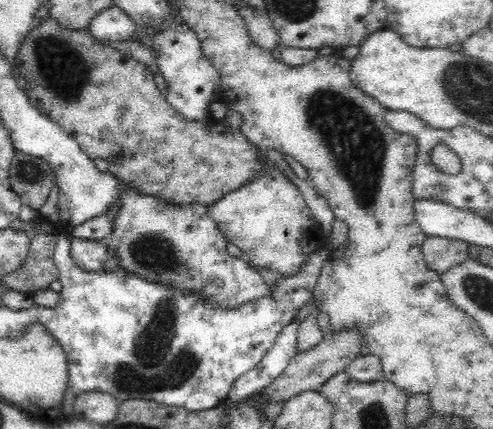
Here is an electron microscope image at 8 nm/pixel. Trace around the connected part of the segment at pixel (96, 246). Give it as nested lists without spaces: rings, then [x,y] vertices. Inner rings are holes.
[[[71,237],[68,243],[71,258],[76,266],[92,272],[103,269],[108,257],[108,247],[105,241],[86,240]]]

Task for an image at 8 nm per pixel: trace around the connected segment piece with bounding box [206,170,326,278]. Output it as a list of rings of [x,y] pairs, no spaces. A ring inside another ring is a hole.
[[[264,170],[250,182],[228,192],[216,203],[206,206],[215,224],[235,244],[250,263],[279,275],[298,275],[304,260],[324,253],[325,237],[319,231],[300,189],[282,170]]]

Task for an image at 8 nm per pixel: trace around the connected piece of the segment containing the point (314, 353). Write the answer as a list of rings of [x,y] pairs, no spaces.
[[[327,329],[323,332],[323,338],[311,350],[296,353],[292,360],[287,364],[283,373],[265,386],[261,392],[261,398],[266,402],[278,402],[278,400],[290,400],[300,392],[308,390],[318,390],[321,384],[327,382],[336,372],[345,370],[346,365],[352,362],[359,354],[362,344],[360,331],[347,330],[338,333]]]

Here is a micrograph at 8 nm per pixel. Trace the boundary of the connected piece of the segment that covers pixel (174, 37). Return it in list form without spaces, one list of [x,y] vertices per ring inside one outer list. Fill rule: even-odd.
[[[184,22],[169,26],[165,31],[156,33],[153,36],[153,46],[158,47],[156,51],[156,63],[158,64],[159,73],[166,83],[166,96],[168,103],[176,111],[183,114],[190,120],[204,121],[209,117],[210,105],[219,99],[218,88],[220,86],[219,72],[212,66],[212,63],[205,58],[200,39],[197,34]]]

